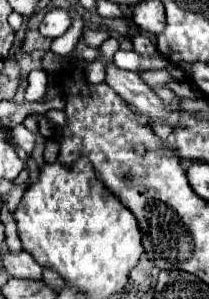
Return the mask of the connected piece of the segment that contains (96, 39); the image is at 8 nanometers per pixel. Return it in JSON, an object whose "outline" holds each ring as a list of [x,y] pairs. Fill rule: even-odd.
{"outline":[[[83,29],[83,33],[85,33],[85,41],[87,41],[89,45],[101,45],[105,39],[109,39],[109,37],[111,37],[111,33],[109,33],[107,29],[101,29],[101,31]]]}

